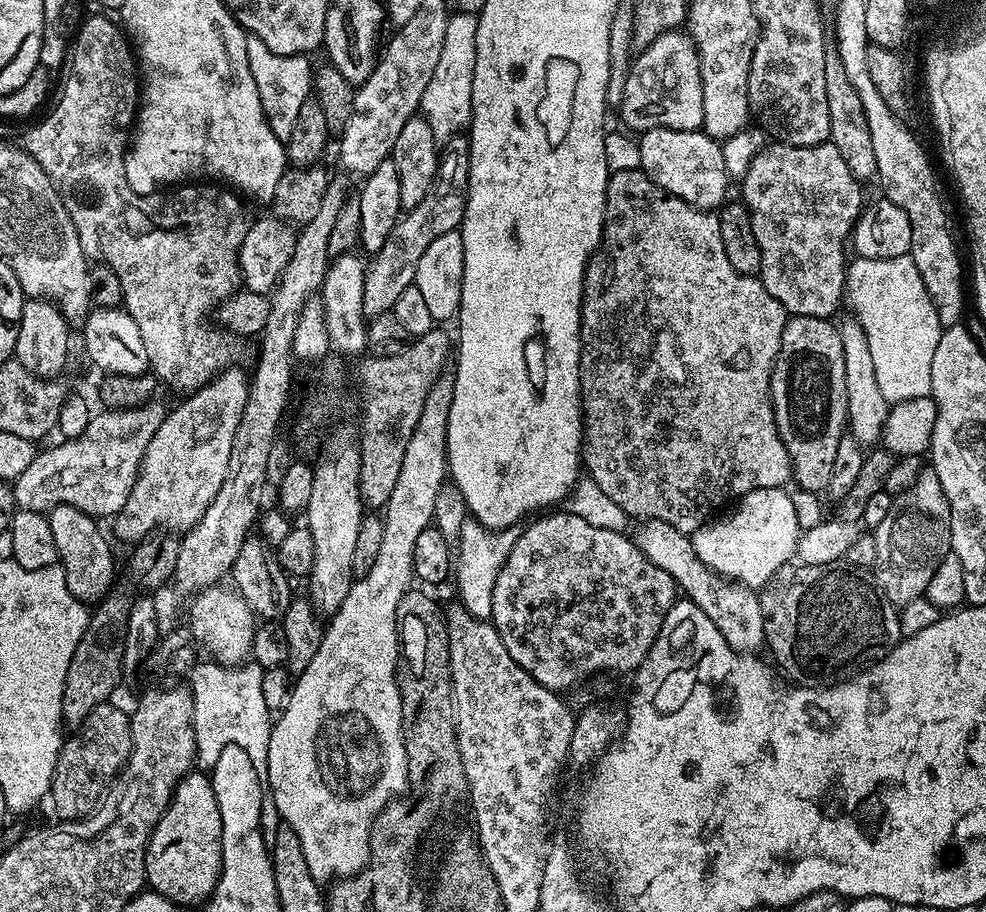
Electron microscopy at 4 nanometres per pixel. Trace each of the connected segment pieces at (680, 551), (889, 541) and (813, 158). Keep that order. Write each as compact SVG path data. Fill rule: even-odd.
M660 521L643 525L641 528L643 529L639 532L638 536L635 535L634 541L644 556L648 561L658 566L659 569L671 575L672 580L676 582L677 587L683 592L683 595L694 602L694 604L702 610L702 614L710 619L710 622L712 622L718 632L722 634L729 648L741 654L752 654L758 651L756 649L759 647L763 647L765 643L764 615L761 610L760 597L755 591L752 591L739 582L725 582L721 577L716 575L716 573L709 570L709 568L697 558L697 555L694 554L691 537L687 533L674 531L670 525Z
M924 466L920 469L917 475L917 480L909 486L905 492L897 495L893 499L890 506L890 514L886 514L886 518L882 518L882 522L874 529L874 535L876 537L876 563L874 565L874 579L876 581L876 587L880 589L880 595L884 597L885 601L889 605L897 606L896 604L908 604L911 600L916 600L925 595L930 584L930 578L934 578L934 570L938 570L938 566L942 562L942 558L952 547L952 535L950 534L950 506L948 505L948 499L944 497L944 491L942 490L942 482L938 482L938 474L932 469L931 466Z
M779 142L769 145L769 148L768 145L761 147L742 178L742 203L751 213L754 238L760 251L758 278L791 315L827 320L835 317L836 307L846 296L844 244L846 248L852 229L860 218L861 185L856 176L850 174L850 166L846 166L842 154L831 142L809 148L795 148Z

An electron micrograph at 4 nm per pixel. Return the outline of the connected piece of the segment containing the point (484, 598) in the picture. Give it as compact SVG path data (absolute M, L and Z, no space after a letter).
M471 518L462 525L454 552L452 578L456 580L461 607L476 619L486 620L492 615L494 582L519 533L514 526L503 530L488 529Z

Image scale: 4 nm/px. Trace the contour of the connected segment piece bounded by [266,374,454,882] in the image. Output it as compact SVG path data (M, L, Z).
M441 375L434 386L430 386L430 392L422 402L422 412L418 414L418 424L410 434L410 442L406 442L398 482L394 482L394 491L382 509L382 550L378 550L378 558L374 558L370 574L359 577L353 583L350 594L346 594L346 602L342 602L339 610L327 621L318 654L314 654L310 666L295 677L287 701L275 717L269 734L266 788L270 793L270 804L284 819L281 821L292 828L294 834L298 834L306 866L310 866L310 874L317 882L332 882L364 871L368 863L368 838L372 833L374 818L399 797L396 795L403 788L409 787L408 754L402 733L404 707L398 679L398 661L402 653L396 611L398 602L402 602L410 590L411 584L408 583L414 580L414 542L418 534L433 523L435 498L448 476L446 434L453 394L451 375Z

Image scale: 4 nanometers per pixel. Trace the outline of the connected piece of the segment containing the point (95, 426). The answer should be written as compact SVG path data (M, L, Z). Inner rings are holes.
M149 402L141 408L131 408L114 412L100 410L93 415L90 426L73 440L61 439L60 444L53 448L37 451L34 462L11 485L12 493L16 499L17 509L25 508L31 512L43 512L45 514L53 508L62 506L74 506L82 510L87 516L97 518L115 518L122 506L126 506L126 498L130 498L130 490L136 481L136 475L140 472L140 463L146 454L146 448L150 446L150 440L164 421L166 408L157 402Z

